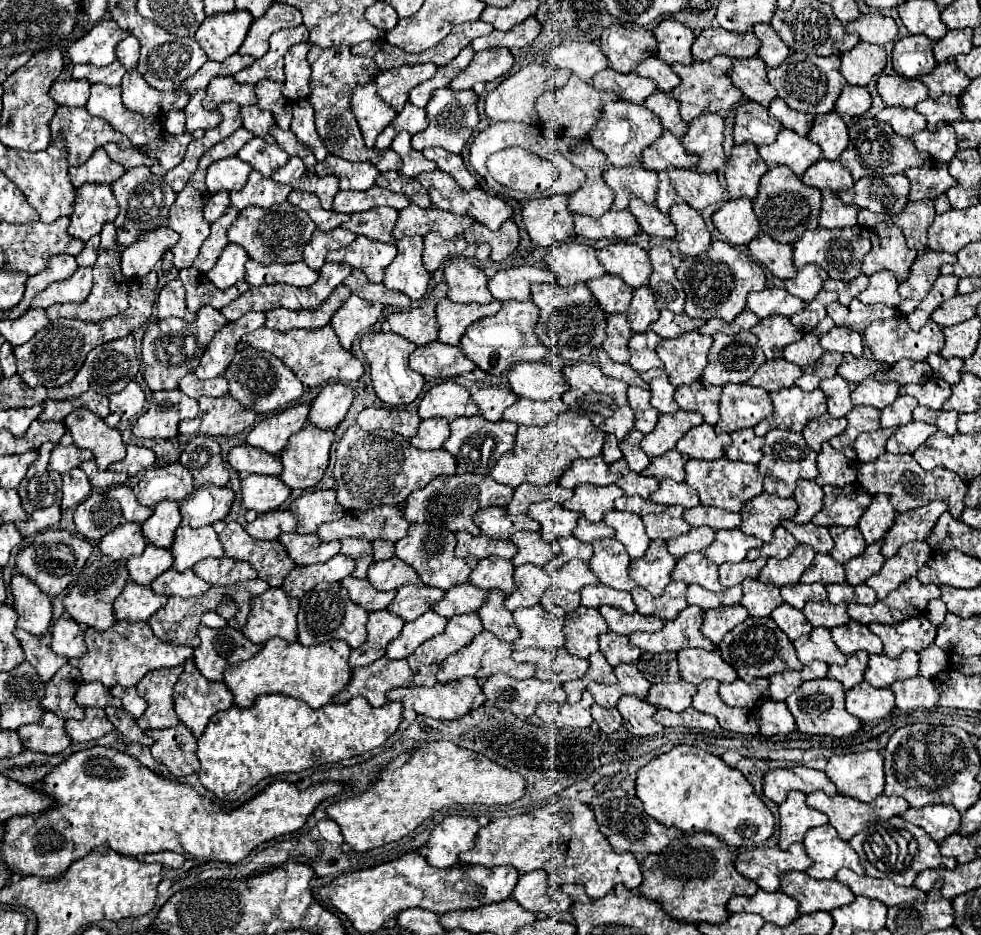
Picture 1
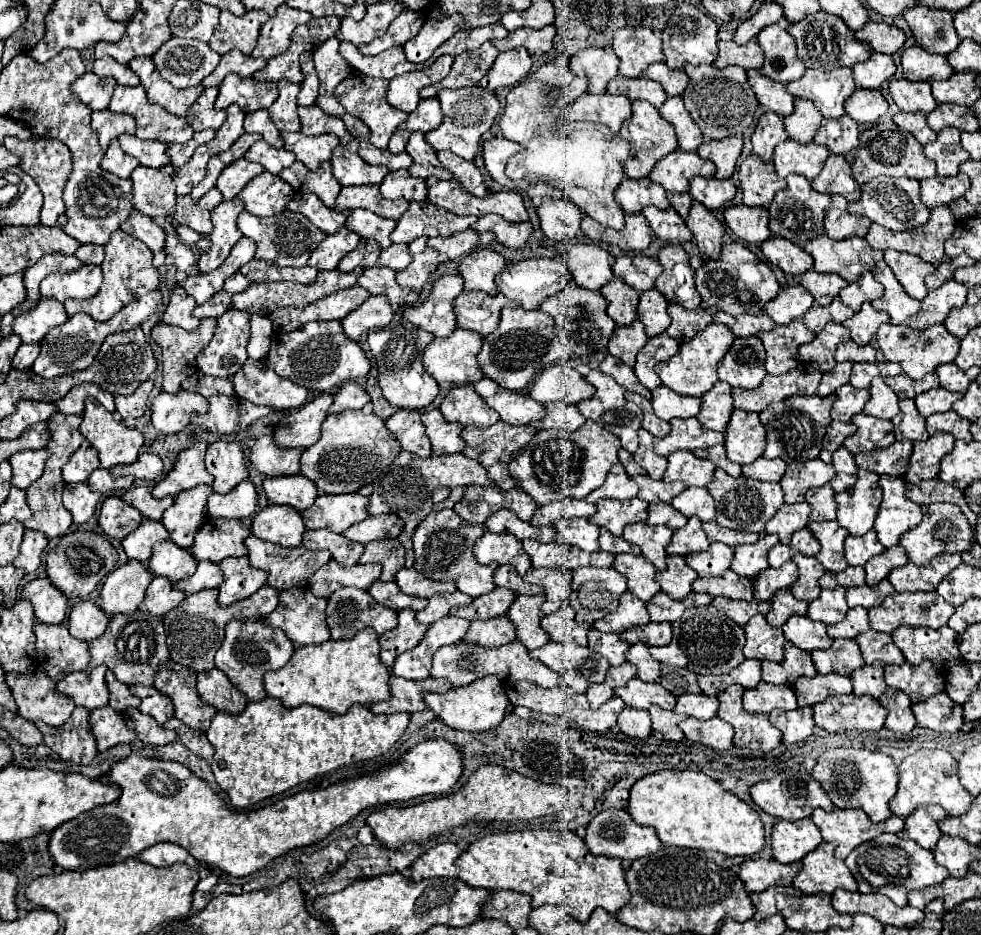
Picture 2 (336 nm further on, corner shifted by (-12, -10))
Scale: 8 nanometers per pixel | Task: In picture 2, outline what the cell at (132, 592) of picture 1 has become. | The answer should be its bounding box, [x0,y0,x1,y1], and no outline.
[138,577,184,617]

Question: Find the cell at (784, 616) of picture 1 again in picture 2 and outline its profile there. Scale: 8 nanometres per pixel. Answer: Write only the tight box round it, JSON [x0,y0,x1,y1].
[782,615,832,651]

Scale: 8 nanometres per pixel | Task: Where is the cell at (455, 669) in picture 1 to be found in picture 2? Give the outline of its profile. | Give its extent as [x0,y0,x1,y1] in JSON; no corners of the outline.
[430,641,558,687]

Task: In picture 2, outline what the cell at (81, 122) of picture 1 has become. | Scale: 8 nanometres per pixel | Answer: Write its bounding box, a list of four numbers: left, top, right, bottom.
[92,109,136,149]

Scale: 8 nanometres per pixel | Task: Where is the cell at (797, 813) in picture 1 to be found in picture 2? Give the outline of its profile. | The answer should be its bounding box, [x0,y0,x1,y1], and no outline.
[772,819,822,863]

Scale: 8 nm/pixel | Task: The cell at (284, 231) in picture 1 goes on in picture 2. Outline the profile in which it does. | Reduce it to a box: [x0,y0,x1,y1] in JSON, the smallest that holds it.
[238,211,326,267]

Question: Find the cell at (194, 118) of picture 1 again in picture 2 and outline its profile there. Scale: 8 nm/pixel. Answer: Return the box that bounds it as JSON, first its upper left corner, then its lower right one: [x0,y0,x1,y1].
[186,87,226,131]

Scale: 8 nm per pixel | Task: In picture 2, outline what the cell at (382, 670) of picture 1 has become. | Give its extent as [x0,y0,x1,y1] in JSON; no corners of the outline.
[370,675,452,713]

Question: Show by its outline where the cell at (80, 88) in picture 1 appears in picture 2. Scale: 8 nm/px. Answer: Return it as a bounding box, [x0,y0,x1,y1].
[72,73,116,111]

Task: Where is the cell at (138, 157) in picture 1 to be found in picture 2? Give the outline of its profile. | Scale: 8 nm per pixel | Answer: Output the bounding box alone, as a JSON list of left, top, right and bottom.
[118,135,170,169]

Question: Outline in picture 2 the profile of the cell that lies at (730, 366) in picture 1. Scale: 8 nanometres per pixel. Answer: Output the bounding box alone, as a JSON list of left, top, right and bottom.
[718,335,766,389]

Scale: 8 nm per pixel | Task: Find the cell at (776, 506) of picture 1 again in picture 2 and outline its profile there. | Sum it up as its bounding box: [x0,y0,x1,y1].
[766,503,810,545]

